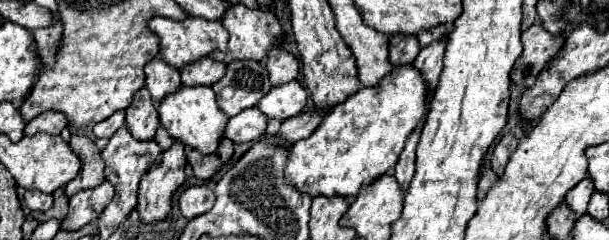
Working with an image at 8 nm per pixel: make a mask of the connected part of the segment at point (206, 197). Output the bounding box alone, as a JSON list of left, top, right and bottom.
[179,185,215,219]

